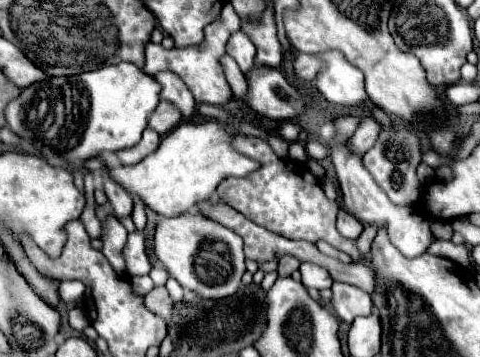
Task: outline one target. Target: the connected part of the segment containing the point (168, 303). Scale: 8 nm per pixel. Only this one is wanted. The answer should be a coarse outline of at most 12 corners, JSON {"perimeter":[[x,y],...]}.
{"perimeter":[[155,287],[143,297],[151,313],[169,326],[175,303],[165,287]]}

